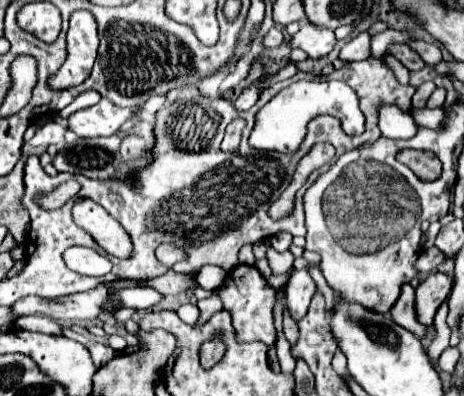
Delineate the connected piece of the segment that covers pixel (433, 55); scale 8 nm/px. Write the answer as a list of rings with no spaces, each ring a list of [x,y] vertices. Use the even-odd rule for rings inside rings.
[[[413,39],[413,41],[409,41],[407,45],[409,45],[413,51],[417,51],[427,65],[437,65],[437,63],[441,63],[441,59],[443,59],[443,57],[441,57],[441,49],[439,49],[435,43],[425,43],[425,41]]]

